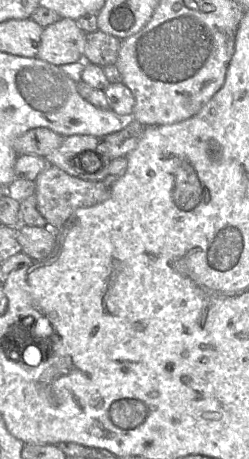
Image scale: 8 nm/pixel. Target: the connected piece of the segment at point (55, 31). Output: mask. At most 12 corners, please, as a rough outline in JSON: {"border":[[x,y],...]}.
{"border":[[74,19],[43,28],[36,57],[57,66],[83,60]]}

